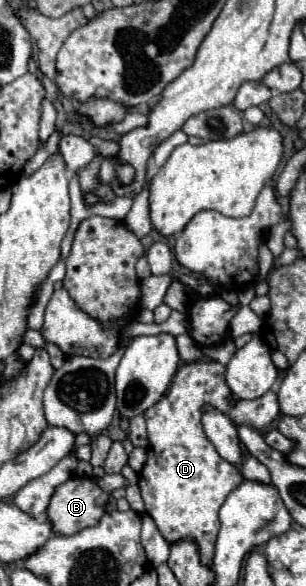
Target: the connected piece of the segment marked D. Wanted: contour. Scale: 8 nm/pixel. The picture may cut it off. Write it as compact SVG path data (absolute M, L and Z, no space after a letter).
M197 360L183 364L165 396L145 412L149 446L147 462L139 472L139 488L145 502L145 512L155 520L161 536L175 544L179 540L193 540L199 548L201 564L209 566L215 556L215 540L219 534L217 512L229 492L243 480L237 466L227 464L211 440L203 432L203 406L211 404L231 418L233 424L243 424L253 430L269 426L279 416L275 392L265 392L259 400L235 400L227 382L223 380L225 366L213 360Z

